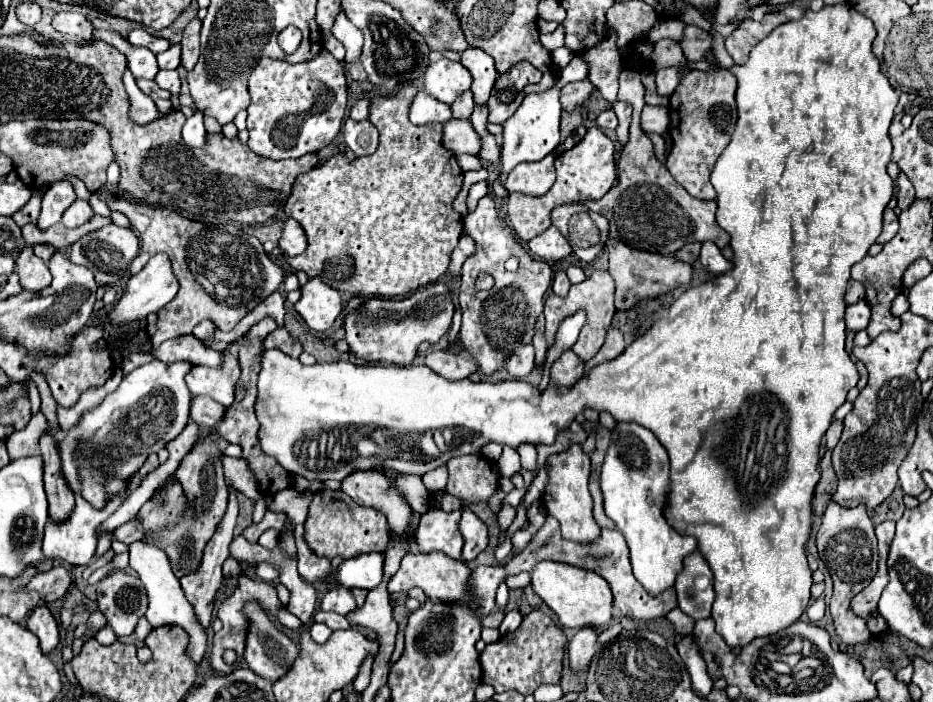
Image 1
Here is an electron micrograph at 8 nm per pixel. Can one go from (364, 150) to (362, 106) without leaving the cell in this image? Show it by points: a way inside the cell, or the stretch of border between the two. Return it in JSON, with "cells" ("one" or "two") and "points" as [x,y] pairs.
{"cells":"two","points":[[347,116],[355,120],[355,122],[369,121]]}

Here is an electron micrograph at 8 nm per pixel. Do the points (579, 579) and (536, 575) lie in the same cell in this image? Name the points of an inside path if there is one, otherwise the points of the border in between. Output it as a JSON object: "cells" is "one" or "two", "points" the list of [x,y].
{"cells":"one","points":[[558,586]]}

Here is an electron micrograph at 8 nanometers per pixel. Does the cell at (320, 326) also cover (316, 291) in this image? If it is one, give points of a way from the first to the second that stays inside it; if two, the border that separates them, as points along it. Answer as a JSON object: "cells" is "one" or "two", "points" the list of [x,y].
{"cells":"one","points":[[317,308]]}

